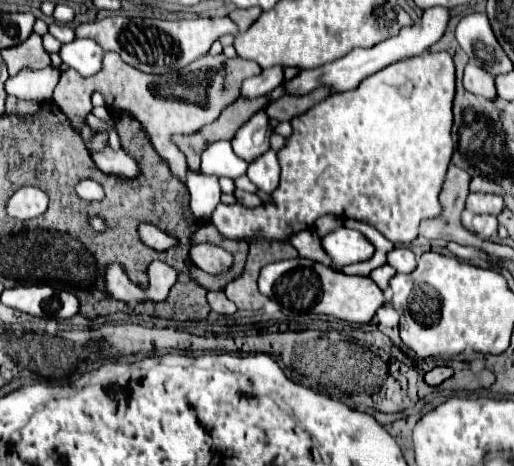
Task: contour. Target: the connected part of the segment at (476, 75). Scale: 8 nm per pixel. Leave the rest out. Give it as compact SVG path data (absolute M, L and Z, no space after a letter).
M469 64L465 68L465 76L463 76L463 84L469 92L483 96L487 100L495 100L497 98L497 90L495 90L495 80L491 74L487 74L485 70L481 70L475 64Z

